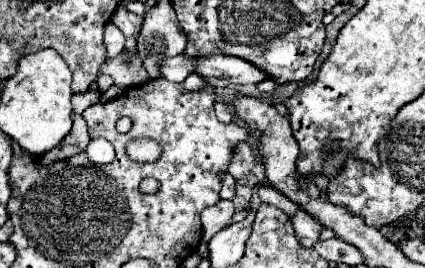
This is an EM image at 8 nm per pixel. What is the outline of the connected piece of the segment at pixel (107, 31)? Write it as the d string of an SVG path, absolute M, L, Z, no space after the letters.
M108 22L104 28L104 44L106 44L106 58L108 60L116 58L124 50L124 36L112 22Z

